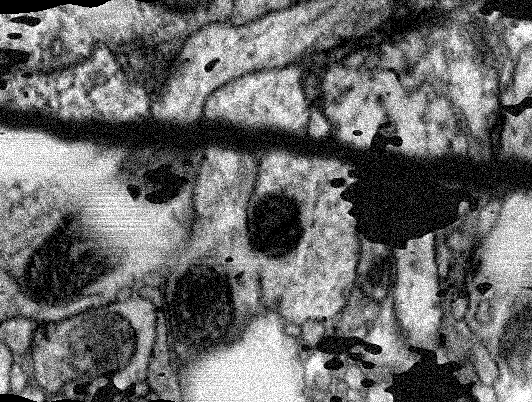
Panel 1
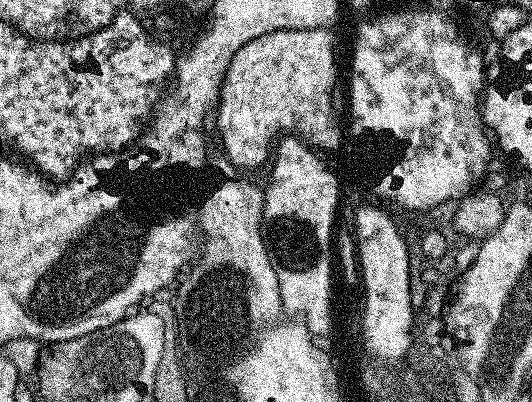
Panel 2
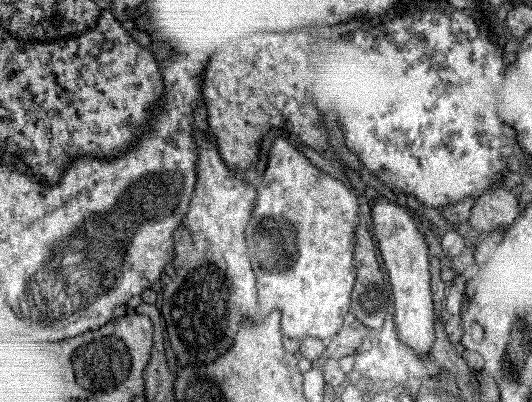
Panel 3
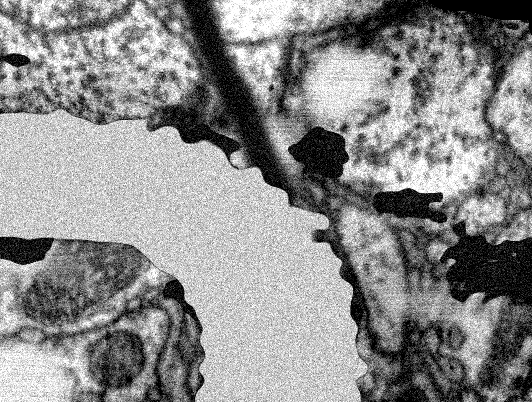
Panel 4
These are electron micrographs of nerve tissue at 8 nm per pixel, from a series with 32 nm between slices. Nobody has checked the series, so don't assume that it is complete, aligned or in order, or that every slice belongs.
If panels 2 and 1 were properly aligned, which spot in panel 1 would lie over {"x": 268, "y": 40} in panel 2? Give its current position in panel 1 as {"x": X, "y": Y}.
{"x": 237, "y": 84}

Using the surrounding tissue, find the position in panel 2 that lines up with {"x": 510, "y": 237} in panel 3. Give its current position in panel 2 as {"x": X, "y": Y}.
{"x": 494, "y": 239}

